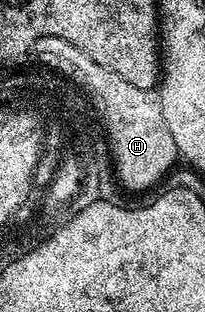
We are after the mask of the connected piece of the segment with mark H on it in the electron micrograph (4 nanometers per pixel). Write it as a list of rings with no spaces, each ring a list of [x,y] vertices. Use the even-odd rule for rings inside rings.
[[[47,35],[36,41],[32,49],[40,62],[45,61],[64,70],[64,73],[76,78],[92,94],[93,101],[96,101],[101,114],[104,114],[105,123],[109,125],[110,136],[113,136],[113,147],[117,155],[113,160],[113,167],[116,178],[125,189],[151,188],[179,161],[175,139],[171,139],[171,131],[167,131],[156,92],[135,87],[135,83],[127,83],[127,79],[119,79],[115,71],[99,67],[95,59],[87,59],[87,55],[83,55],[79,47],[67,43],[67,39],[55,39],[55,35]]]

